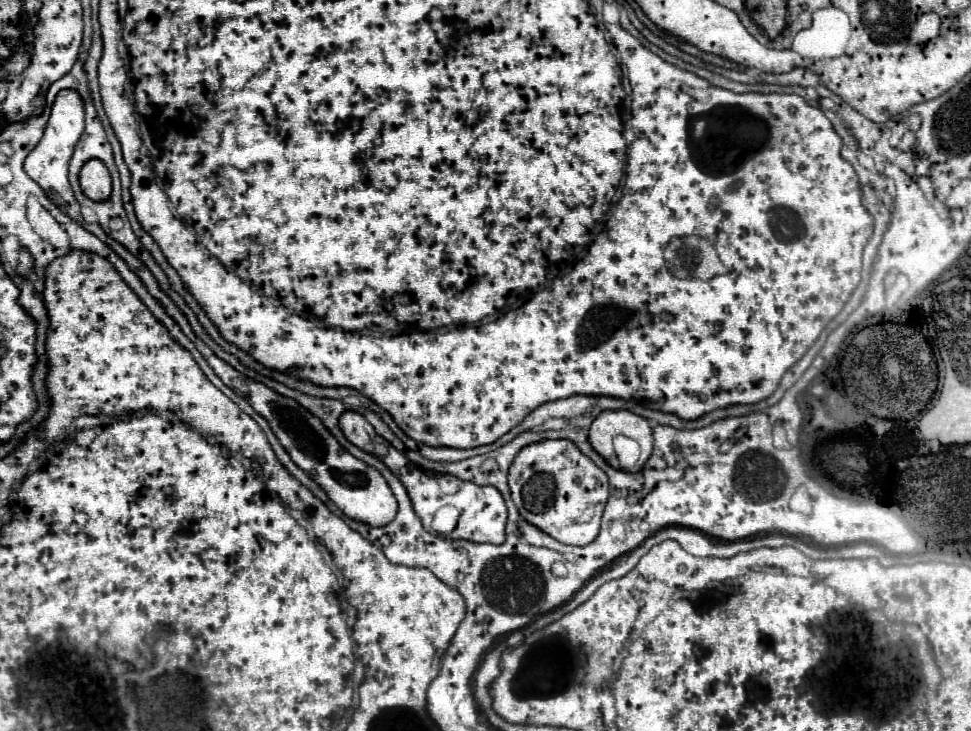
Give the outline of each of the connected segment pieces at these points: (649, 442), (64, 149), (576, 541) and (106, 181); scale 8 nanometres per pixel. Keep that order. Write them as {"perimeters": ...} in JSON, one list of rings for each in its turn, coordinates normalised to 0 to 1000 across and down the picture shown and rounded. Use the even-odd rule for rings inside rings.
{"perimeters":[[[[620,562],[610,584],[608,584],[608,606],[612,609],[612,614],[630,636],[636,639],[636,625],[632,620],[632,609],[630,601],[639,592],[645,592],[645,598],[655,601],[659,606],[659,628],[655,631],[651,644],[659,644],[663,639],[663,633],[667,631],[669,620],[671,620],[671,609],[674,609],[674,598],[671,598],[671,584],[669,576],[665,570],[659,570],[651,562]]],[[[64,122],[56,135],[51,163],[45,176],[45,187],[41,190],[41,196],[31,207],[31,212],[25,220],[25,234],[29,237],[29,242],[33,242],[47,264],[60,267],[64,272],[64,278],[72,278],[68,283],[68,291],[72,297],[76,297],[76,291],[80,289],[80,280],[76,280],[80,275],[78,275],[72,248],[70,248],[70,223],[72,223],[76,198],[80,196],[84,179],[87,179],[87,138],[78,122]]],[[[560,601],[542,609],[525,639],[523,663],[536,705],[556,726],[585,746],[606,746],[614,737],[626,683],[626,653],[589,603]]],[[[93,218],[82,234],[82,256],[89,269],[97,275],[107,275],[115,264],[115,248],[111,228],[103,218]]]]}

